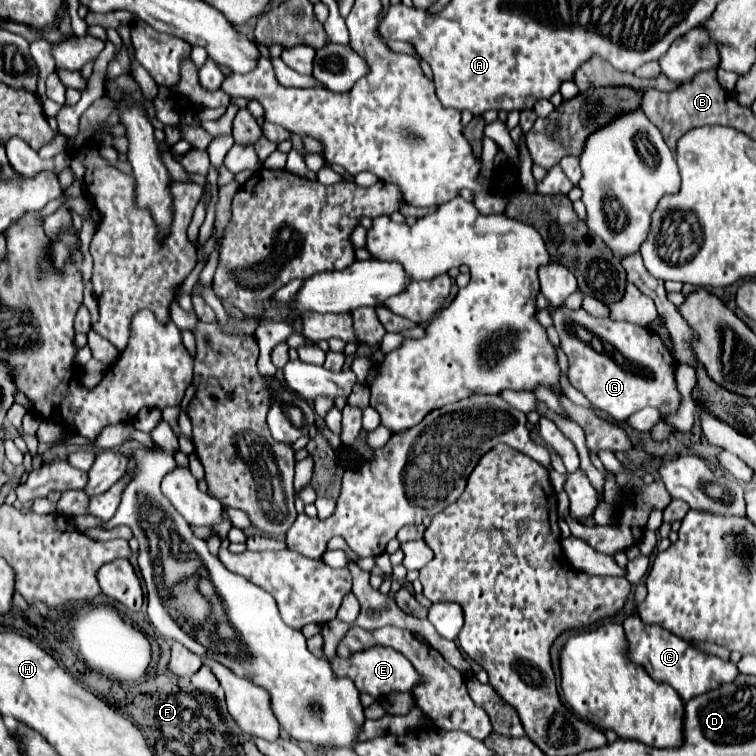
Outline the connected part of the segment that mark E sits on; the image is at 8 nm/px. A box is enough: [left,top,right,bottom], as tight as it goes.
[328,646,424,698]

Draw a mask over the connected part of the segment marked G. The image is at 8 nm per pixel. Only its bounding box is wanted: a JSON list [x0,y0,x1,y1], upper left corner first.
[548,306,680,424]

